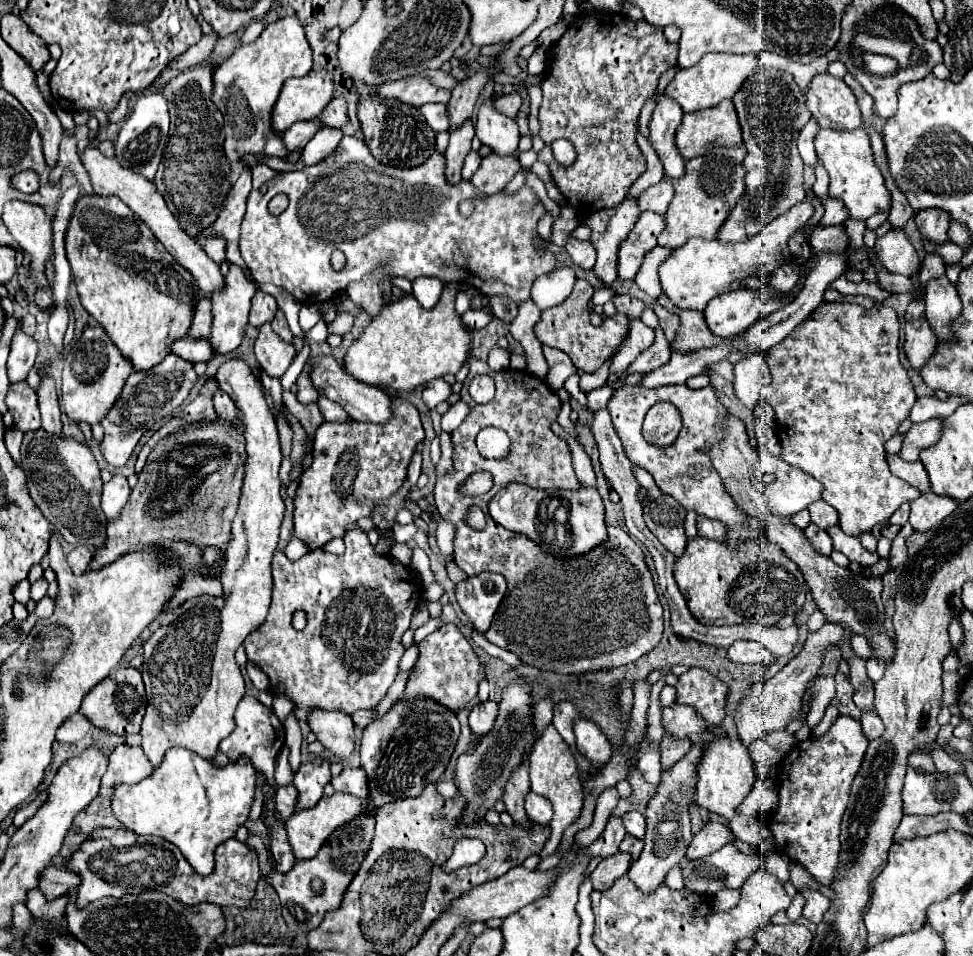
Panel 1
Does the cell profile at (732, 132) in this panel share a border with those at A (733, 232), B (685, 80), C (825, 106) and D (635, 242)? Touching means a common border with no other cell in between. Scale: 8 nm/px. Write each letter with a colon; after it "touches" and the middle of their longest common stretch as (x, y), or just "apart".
A: touches (738, 120)
B: touches (708, 107)
C: apart
D: apart

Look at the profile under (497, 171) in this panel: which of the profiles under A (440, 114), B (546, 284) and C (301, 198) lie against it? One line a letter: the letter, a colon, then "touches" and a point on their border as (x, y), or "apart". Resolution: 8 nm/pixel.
A: apart
B: apart
C: touches (481, 192)

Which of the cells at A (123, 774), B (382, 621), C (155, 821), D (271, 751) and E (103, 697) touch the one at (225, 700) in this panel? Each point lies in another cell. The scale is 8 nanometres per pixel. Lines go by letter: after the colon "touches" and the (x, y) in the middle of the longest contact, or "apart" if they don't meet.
A: touches (147, 756)
B: touches (270, 599)
C: touches (185, 749)
D: touches (234, 721)
E: touches (145, 698)

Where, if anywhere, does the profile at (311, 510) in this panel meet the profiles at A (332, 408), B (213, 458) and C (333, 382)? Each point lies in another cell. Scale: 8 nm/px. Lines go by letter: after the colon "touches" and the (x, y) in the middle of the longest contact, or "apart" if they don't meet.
A: touches (338, 422)
B: apart
C: touches (375, 423)

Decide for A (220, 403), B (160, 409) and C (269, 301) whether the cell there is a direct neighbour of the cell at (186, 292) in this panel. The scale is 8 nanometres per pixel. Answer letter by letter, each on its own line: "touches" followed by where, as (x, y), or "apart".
A: apart
B: touches (154, 366)
C: apart

